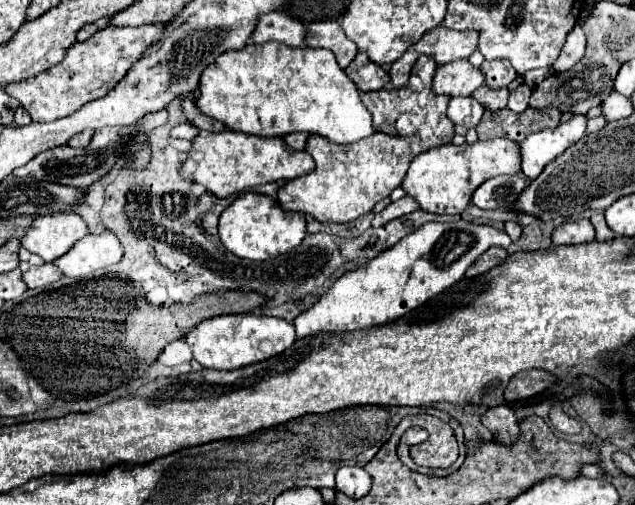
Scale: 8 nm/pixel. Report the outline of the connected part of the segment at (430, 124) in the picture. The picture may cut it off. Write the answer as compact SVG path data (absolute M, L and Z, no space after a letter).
M418 57L418 61L412 67L410 79L400 89L382 89L382 91L370 91L362 93L362 103L374 117L374 133L358 143L350 145L336 145L332 141L326 141L326 137L310 135L306 143L306 151L314 157L316 169L308 173L306 177L296 177L294 181L288 181L278 191L278 201L282 209L288 211L300 211L310 213L318 221L332 221L332 223L348 223L360 215L366 215L372 211L372 207L388 197L396 187L402 187L402 181L406 177L408 165L420 151L428 151L432 147L450 143L454 137L454 123L446 117L446 107L450 97L436 95L432 91L432 77L438 69L438 63L432 57Z

